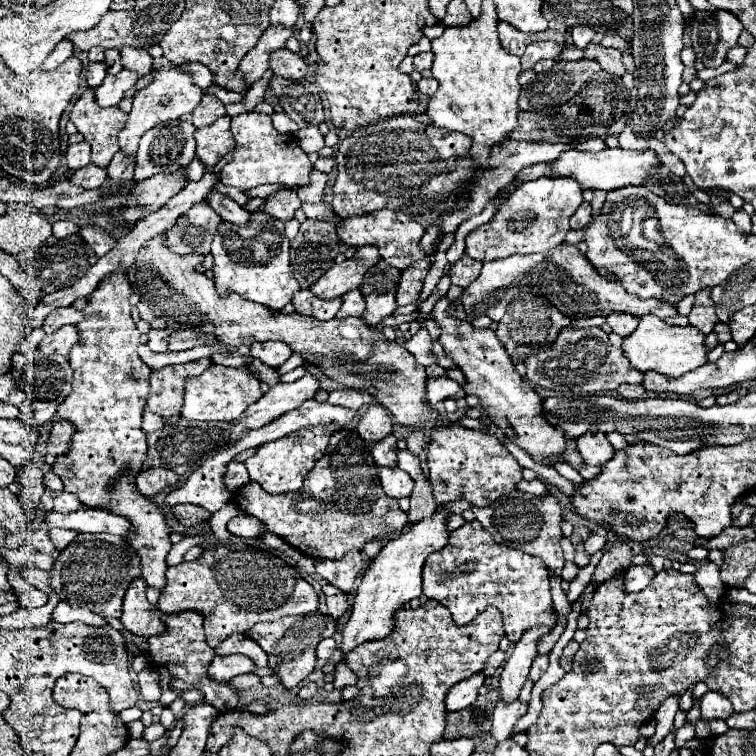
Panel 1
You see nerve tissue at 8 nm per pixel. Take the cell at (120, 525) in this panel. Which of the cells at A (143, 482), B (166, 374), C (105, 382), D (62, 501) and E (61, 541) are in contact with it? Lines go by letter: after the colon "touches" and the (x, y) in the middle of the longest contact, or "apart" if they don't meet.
A: apart
B: apart
C: touches (113, 513)
D: touches (68, 513)
E: touches (66, 528)

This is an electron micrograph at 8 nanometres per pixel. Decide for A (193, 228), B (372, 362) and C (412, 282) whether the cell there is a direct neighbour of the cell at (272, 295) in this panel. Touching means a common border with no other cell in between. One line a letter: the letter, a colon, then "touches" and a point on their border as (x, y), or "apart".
A: touches (213, 236)
B: touches (243, 298)
C: apart

